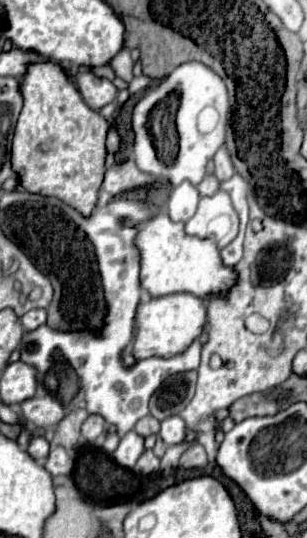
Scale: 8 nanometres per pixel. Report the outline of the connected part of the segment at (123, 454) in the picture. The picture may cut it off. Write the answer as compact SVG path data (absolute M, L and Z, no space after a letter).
M127 432L125 436L121 436L119 440L119 446L113 450L113 458L119 466L123 468L133 468L137 458L143 454L143 438L135 432Z

